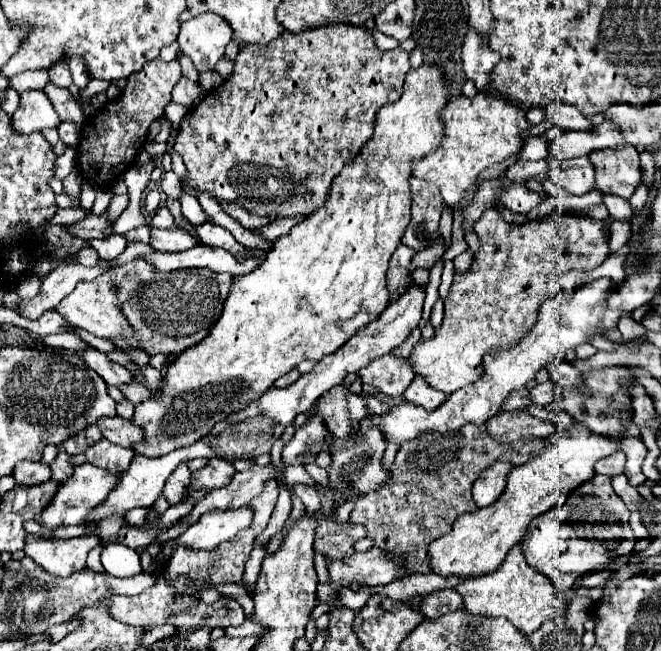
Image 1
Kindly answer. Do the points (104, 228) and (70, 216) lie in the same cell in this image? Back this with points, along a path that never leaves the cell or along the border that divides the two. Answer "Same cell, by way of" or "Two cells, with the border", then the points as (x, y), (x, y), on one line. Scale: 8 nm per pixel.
Two cells, with the border (68, 226), (80, 222), (81, 220), (83, 220), (83, 218), (87, 218), (87, 216), (89, 216), (90, 213)

